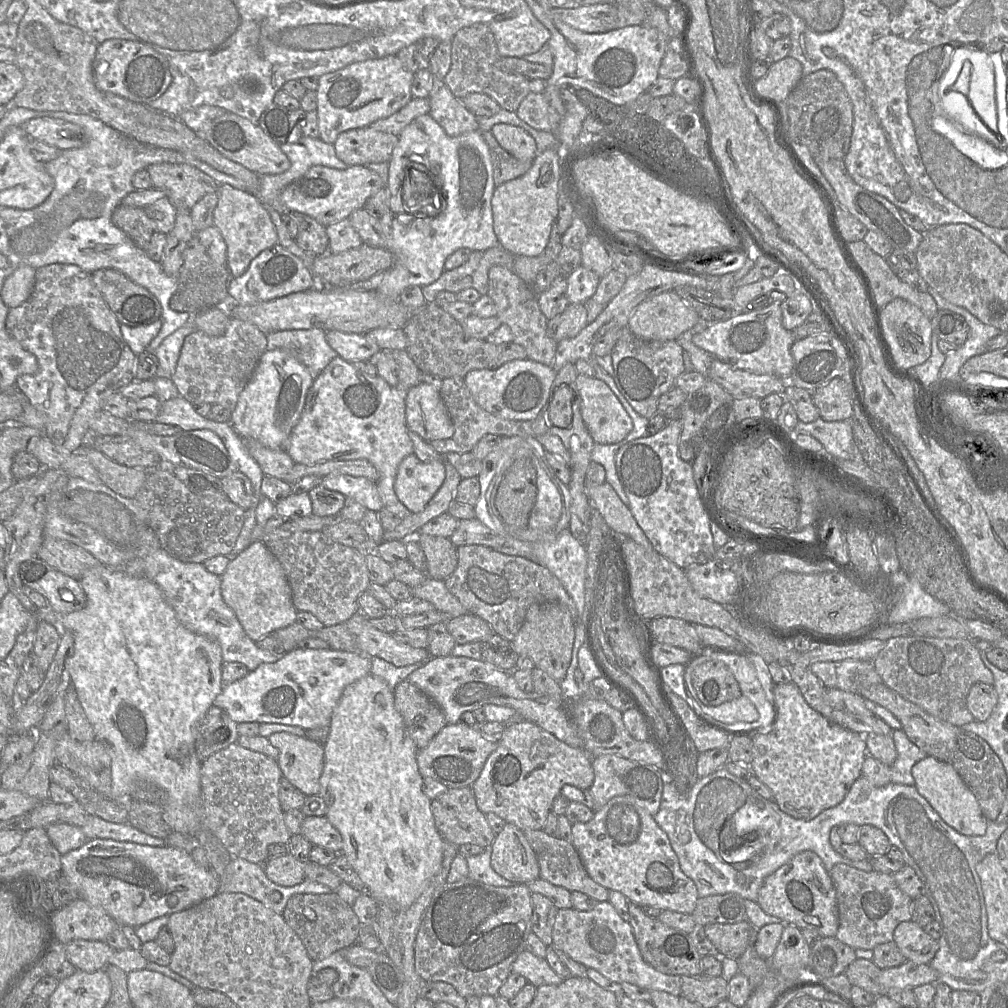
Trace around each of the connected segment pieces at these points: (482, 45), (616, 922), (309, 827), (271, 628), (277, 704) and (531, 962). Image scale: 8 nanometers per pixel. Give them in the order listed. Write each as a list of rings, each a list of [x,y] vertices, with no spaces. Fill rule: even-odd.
[[[476,23],[464,27],[452,39],[451,67],[444,82],[458,99],[469,93],[482,93],[494,99],[502,109],[516,112],[520,103],[531,92],[530,80],[496,68],[496,62],[500,58],[494,35],[486,24]]]
[[[598,901],[592,910],[558,909],[552,930],[552,945],[571,959],[592,968],[611,981],[628,982],[648,991],[665,991],[681,995],[681,976],[666,975],[642,958],[629,922],[623,920],[609,901]]]
[[[326,816],[305,817],[301,826],[301,835],[313,846],[327,848],[335,852],[341,852],[343,849],[343,839],[340,832]]]
[[[262,541],[251,543],[240,554],[230,558],[226,571],[221,575],[221,594],[254,642],[296,622],[297,610],[292,603],[285,572]]]
[[[296,648],[274,663],[264,663],[242,679],[225,684],[213,706],[224,710],[237,724],[277,723],[304,730],[330,726],[333,711],[349,684],[370,674],[369,657],[333,649]]]
[[[527,950],[517,956],[511,966],[511,973],[522,975],[536,987],[557,985],[564,980],[551,969],[545,958],[535,956]]]

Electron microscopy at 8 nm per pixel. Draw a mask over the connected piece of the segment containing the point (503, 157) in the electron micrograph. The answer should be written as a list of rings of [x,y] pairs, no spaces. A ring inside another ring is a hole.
[[[491,130],[482,135],[490,152],[495,188],[524,175],[531,168],[533,161],[520,161],[511,156],[499,145]]]

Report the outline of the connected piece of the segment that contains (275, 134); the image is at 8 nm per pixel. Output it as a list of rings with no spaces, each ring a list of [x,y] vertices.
[[[273,102],[261,114],[258,125],[279,145],[294,144],[303,136],[306,113],[301,108],[289,110]]]

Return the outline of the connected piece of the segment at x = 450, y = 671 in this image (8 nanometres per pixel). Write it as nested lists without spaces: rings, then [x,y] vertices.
[[[467,657],[430,658],[427,664],[412,672],[407,679],[432,699],[443,711],[448,725],[460,722],[464,712],[488,704],[514,709],[523,720],[530,721],[566,744],[583,749],[582,739],[576,733],[569,717],[568,700],[563,696],[548,696],[522,691],[512,672],[503,671],[483,660]]]

